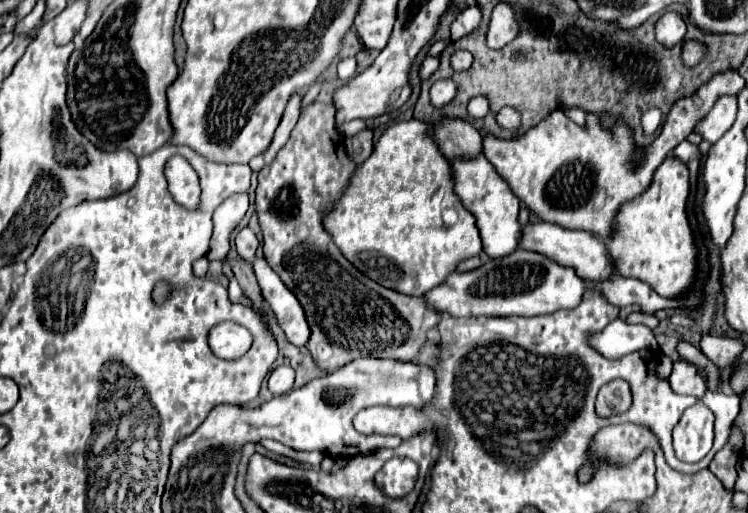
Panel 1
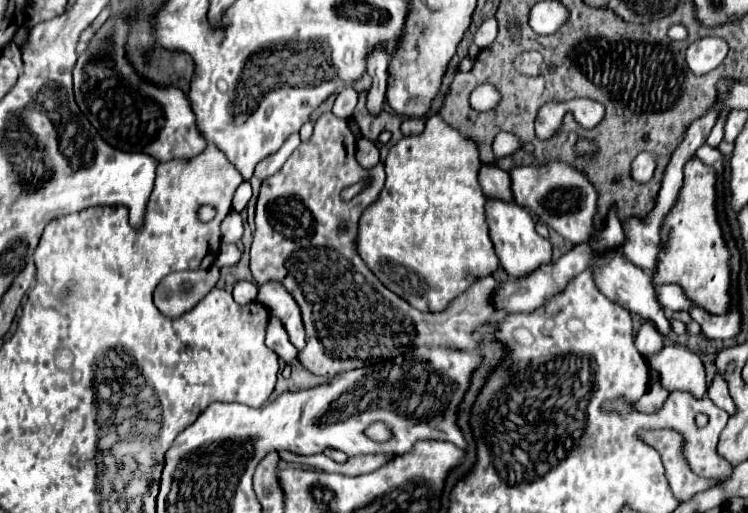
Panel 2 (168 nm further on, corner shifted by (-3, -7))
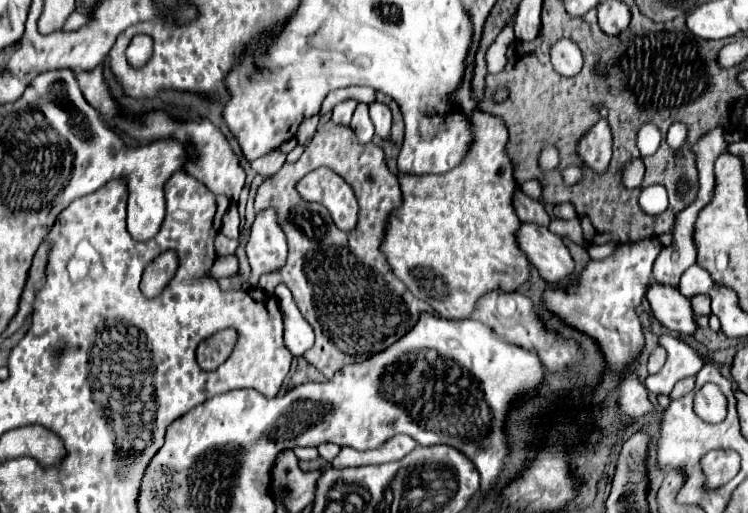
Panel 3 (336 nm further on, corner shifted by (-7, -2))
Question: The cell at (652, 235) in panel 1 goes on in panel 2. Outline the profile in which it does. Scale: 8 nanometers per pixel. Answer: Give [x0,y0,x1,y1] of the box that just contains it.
[655,159,731,315]

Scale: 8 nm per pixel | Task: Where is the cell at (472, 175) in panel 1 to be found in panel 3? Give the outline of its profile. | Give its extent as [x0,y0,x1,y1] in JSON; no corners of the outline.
[515,222,575,282]

